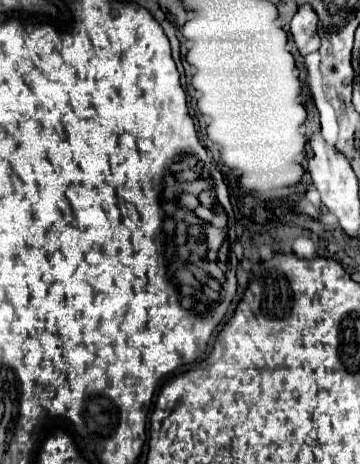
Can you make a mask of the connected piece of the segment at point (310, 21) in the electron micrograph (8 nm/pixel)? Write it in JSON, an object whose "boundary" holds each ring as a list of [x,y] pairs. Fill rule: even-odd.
{"boundary":[[[301,5],[299,11],[295,13],[291,21],[291,35],[303,57],[319,49],[321,41],[317,35],[317,15],[309,5]]]}

